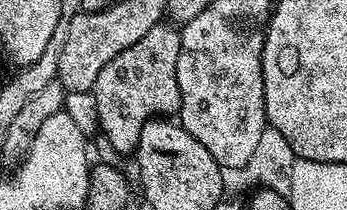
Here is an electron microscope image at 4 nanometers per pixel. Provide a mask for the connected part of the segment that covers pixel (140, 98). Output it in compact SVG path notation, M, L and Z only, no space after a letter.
M162 21L155 29L151 29L151 33L146 33L141 40L135 41L135 45L123 49L123 53L119 53L119 57L111 57L111 61L107 61L107 65L103 65L93 86L91 98L93 98L94 105L97 106L97 123L101 126L100 134L111 141L118 156L132 156L136 152L143 133L143 125L147 120L154 117L173 117L180 112L181 94L177 80L180 44L180 30L176 26Z

